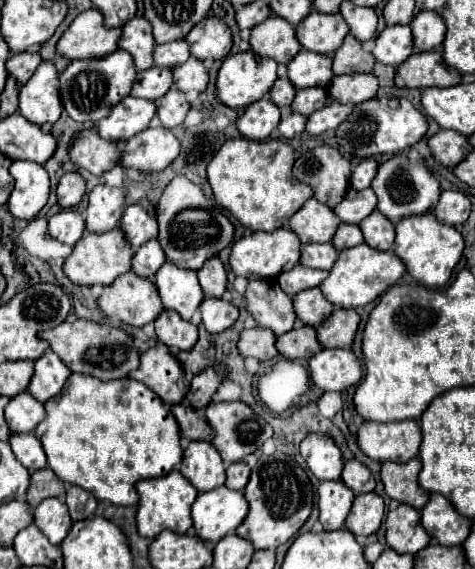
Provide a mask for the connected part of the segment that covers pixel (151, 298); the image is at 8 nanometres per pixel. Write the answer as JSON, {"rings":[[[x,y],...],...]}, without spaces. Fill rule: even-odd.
{"rings":[[[133,271],[117,277],[113,285],[105,287],[97,299],[97,307],[105,317],[131,327],[143,327],[155,321],[163,311],[153,283],[145,277],[137,277]]]}

